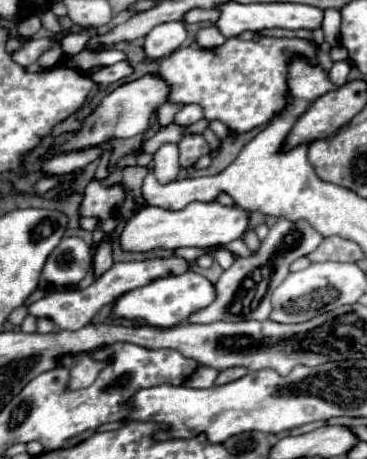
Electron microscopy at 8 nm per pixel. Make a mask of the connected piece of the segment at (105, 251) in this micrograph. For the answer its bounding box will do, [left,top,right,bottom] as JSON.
[93,243,113,277]

